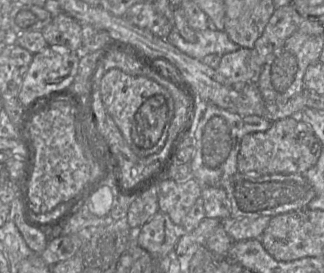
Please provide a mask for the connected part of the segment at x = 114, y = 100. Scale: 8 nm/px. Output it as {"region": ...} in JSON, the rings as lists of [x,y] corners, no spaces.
{"region":[[[113,68],[100,81],[100,96],[125,142],[140,157],[157,153],[164,145],[174,115],[174,102],[168,90],[144,75],[130,75]]]}

